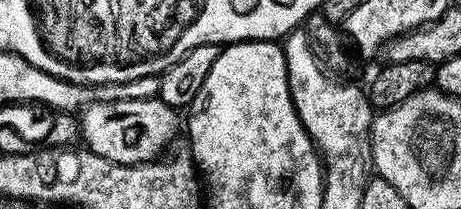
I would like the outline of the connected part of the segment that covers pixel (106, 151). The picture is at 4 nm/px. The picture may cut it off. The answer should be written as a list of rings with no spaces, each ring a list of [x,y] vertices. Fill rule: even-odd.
[[[159,97],[156,99],[116,99],[89,103],[79,111],[79,135],[93,155],[119,165],[152,163],[162,158],[165,146],[174,142],[178,112]]]

